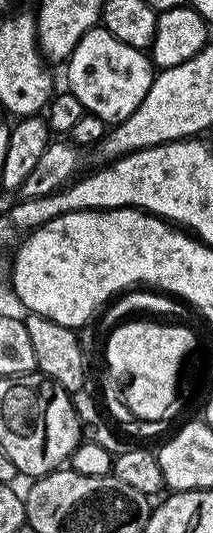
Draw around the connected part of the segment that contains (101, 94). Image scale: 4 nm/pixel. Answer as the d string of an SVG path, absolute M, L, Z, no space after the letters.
M100 24L80 36L80 44L76 44L72 56L66 59L64 69L69 93L80 100L83 111L107 124L128 120L128 116L140 108L140 100L148 96L156 73L147 51L132 48L132 44L124 44L124 40L116 40L116 36Z

